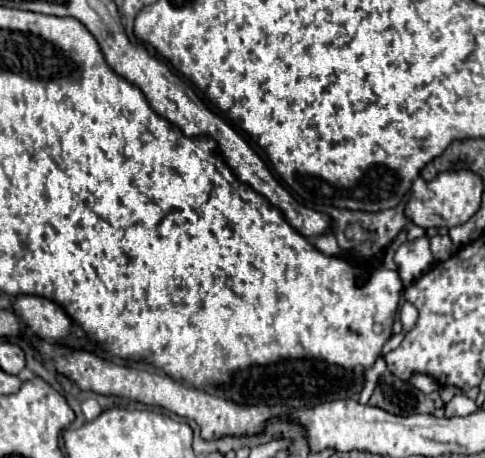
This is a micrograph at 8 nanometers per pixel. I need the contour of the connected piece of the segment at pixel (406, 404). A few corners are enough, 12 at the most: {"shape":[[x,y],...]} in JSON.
{"shape":[[384,374],[372,406],[396,416],[432,414],[444,402],[410,382]]}

